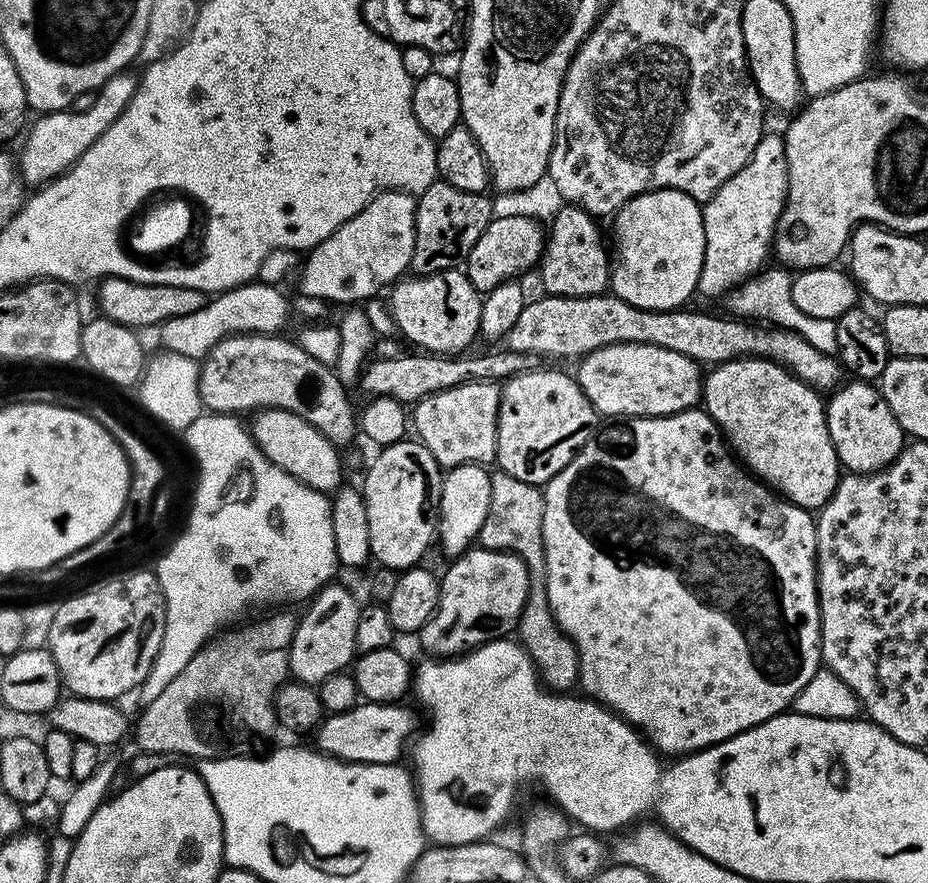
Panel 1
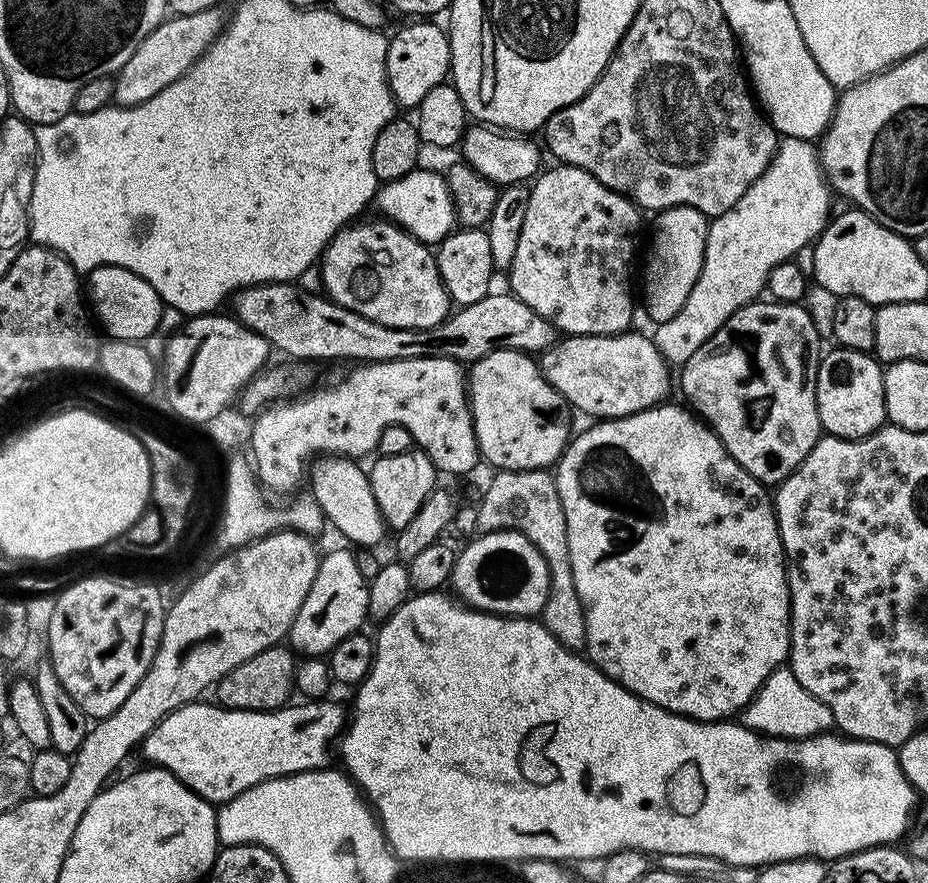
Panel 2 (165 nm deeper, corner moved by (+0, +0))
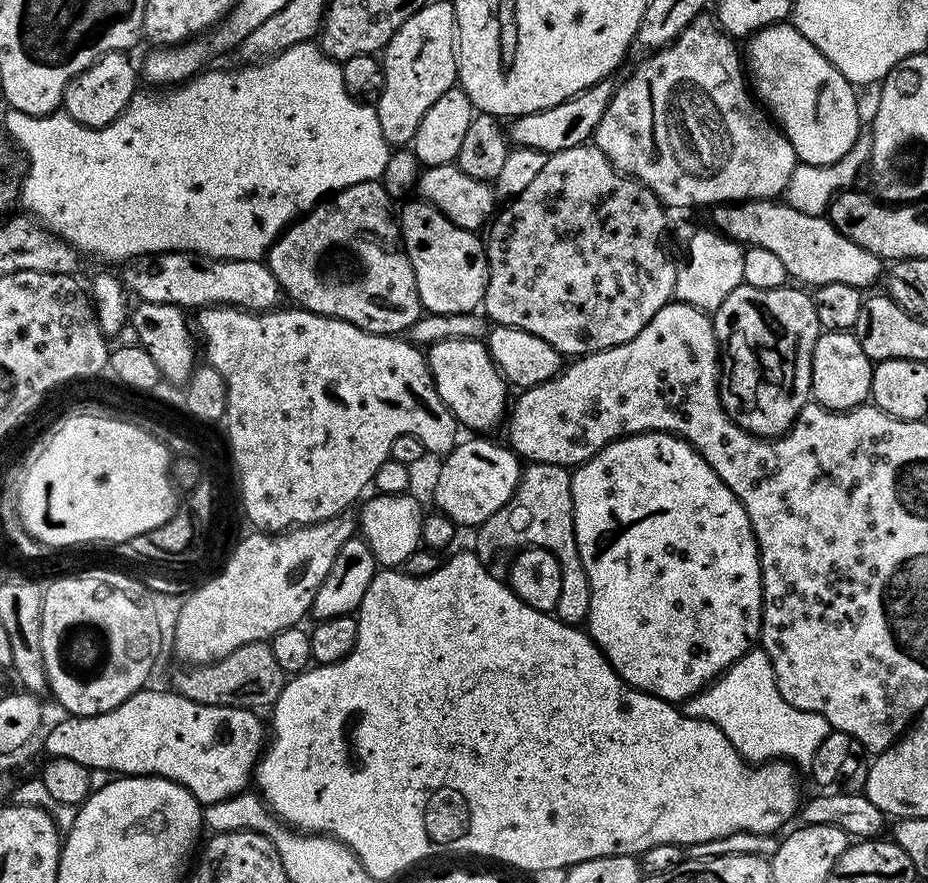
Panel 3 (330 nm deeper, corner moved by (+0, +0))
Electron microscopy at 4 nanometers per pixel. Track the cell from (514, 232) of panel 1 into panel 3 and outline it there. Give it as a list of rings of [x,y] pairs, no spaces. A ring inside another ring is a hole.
[[[412,198],[398,212],[401,239],[408,251],[421,309],[428,314],[475,313],[484,303],[488,281],[488,250],[479,235],[454,226],[433,204]]]

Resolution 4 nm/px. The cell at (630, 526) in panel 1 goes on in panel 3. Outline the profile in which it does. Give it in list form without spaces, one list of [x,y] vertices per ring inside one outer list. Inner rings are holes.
[[[643,432],[637,436],[624,435],[621,440],[610,442],[572,472],[572,505],[578,550],[586,578],[590,582],[590,610],[586,631],[624,683],[637,688],[639,692],[649,692],[651,696],[662,698],[669,704],[679,705],[708,687],[728,667],[738,662],[738,658],[752,651],[760,639],[762,614],[762,570],[754,530],[734,490],[730,490],[730,486],[726,486],[726,482],[714,474],[706,458],[694,450],[689,440],[673,432]]]

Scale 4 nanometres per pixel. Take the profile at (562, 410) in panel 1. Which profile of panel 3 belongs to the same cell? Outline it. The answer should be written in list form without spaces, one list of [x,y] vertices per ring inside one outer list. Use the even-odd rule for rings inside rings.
[[[483,339],[438,342],[427,349],[426,355],[438,394],[455,416],[457,425],[464,427],[465,424],[476,434],[491,433],[488,431],[499,424],[501,427],[510,404],[510,388],[490,358]]]

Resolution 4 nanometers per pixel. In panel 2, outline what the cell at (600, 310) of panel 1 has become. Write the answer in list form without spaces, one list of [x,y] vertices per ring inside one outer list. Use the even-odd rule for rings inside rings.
[[[296,282],[287,284],[251,284],[248,288],[241,288],[239,292],[231,297],[231,311],[235,319],[245,324],[254,334],[266,338],[266,342],[273,349],[285,352],[293,356],[296,362],[311,362],[310,360],[356,360],[352,362],[363,362],[366,364],[377,364],[378,362],[390,362],[402,358],[450,358],[461,362],[471,362],[490,354],[494,350],[509,348],[529,354],[539,354],[555,344],[558,333],[542,314],[534,314],[526,302],[518,297],[505,294],[495,296],[489,294],[473,304],[466,304],[457,307],[448,315],[443,322],[433,328],[395,328],[394,326],[382,326],[382,322],[374,322],[370,318],[362,318],[354,310],[346,310],[346,306],[338,306],[329,300],[327,295],[319,291],[307,292]]]

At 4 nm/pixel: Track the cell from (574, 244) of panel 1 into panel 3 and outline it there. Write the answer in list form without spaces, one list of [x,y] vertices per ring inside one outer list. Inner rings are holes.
[[[595,143],[579,144],[561,152],[551,153],[546,166],[538,172],[534,182],[518,198],[513,199],[509,206],[511,207],[508,212],[501,211],[495,217],[491,225],[492,233],[486,236],[488,281],[482,312],[493,325],[505,324],[511,328],[521,328],[542,338],[542,342],[550,342],[550,346],[554,346],[554,350],[558,350],[561,357],[579,358],[589,356],[591,352],[601,352],[610,346],[622,346],[630,342],[630,338],[634,338],[634,334],[639,334],[642,326],[646,326],[646,322],[650,322],[650,318],[654,318],[654,314],[658,314],[658,310],[662,310],[662,306],[666,306],[673,299],[676,291],[678,256],[677,253],[676,256],[672,253],[672,236],[668,233],[669,213],[645,184],[639,184],[631,176],[617,170],[608,161],[606,154],[602,154],[602,150],[596,148]]]

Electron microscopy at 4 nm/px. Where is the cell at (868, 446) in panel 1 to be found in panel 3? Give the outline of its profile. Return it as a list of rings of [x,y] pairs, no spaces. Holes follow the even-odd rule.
[[[821,331],[818,342],[814,342],[811,399],[831,412],[848,412],[860,407],[872,394],[873,367],[874,361],[858,346],[855,331]]]

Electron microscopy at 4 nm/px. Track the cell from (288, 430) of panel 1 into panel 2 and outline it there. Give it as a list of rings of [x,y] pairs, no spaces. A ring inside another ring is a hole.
[[[325,456],[317,459],[310,468],[310,484],[312,480],[311,499],[324,511],[325,521],[333,524],[347,543],[352,546],[361,544],[361,549],[372,550],[386,533],[386,525],[378,510],[378,502],[374,502],[374,490],[370,490],[368,472],[360,469],[355,459],[343,456]]]

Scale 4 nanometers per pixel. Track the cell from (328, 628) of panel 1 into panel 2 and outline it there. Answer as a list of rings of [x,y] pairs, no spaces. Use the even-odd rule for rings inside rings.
[[[343,547],[321,555],[314,586],[310,586],[310,594],[306,594],[306,602],[302,602],[302,610],[298,610],[292,623],[290,644],[301,657],[327,657],[342,638],[361,631],[365,627],[364,620],[369,619],[369,581],[362,576],[357,553],[351,547]]]

